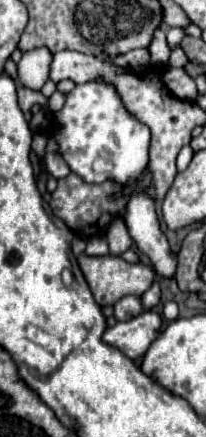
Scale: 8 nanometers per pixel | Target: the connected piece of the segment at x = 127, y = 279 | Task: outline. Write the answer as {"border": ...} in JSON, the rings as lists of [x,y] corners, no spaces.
{"border":[[[116,255],[78,257],[80,269],[98,305],[114,305],[124,295],[142,295],[154,281],[154,271],[142,263],[128,263]]]}

